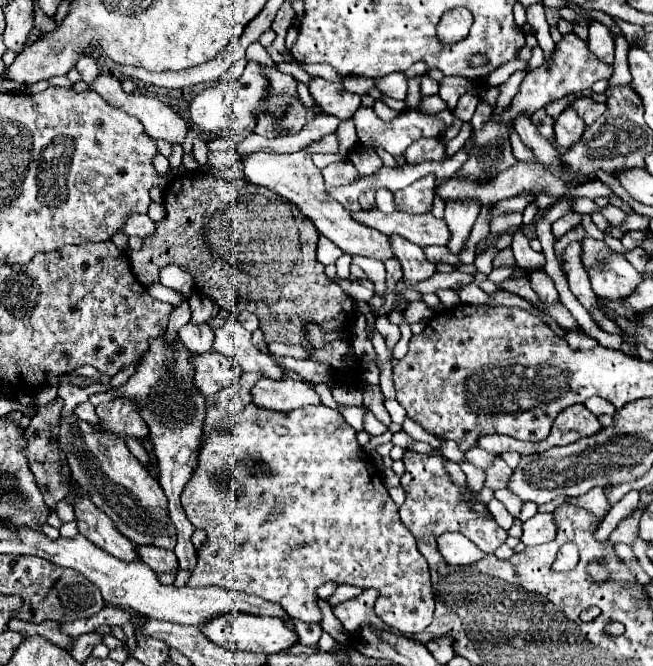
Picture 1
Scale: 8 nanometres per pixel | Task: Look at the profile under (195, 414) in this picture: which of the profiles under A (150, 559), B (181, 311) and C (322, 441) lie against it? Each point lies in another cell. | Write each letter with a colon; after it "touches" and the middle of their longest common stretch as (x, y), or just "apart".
A: touches (176, 557)
B: touches (166, 344)
C: touches (183, 489)

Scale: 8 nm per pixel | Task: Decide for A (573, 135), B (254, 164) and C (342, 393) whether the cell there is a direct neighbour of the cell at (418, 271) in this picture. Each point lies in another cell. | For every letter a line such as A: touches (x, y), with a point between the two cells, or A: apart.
A: apart
B: touches (392, 246)
C: apart

